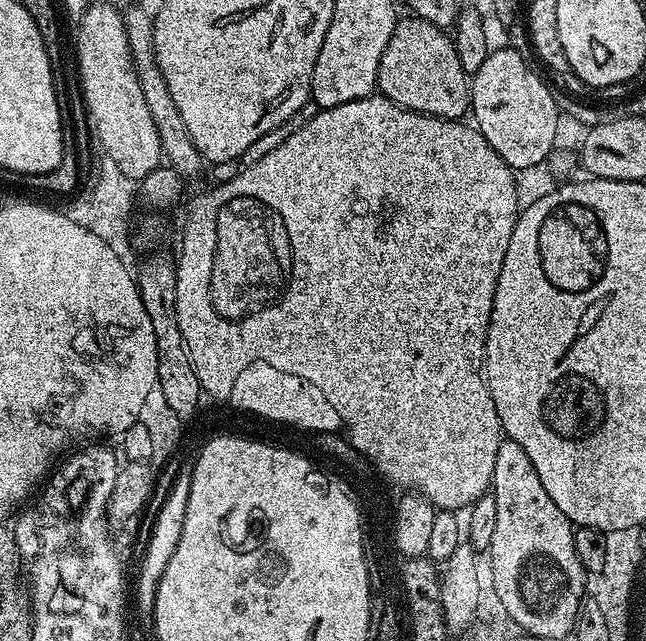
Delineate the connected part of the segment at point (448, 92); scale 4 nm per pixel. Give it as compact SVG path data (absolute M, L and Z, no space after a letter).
M405 16L405 20L397 19L394 34L382 50L376 79L379 91L387 100L412 112L437 116L439 120L460 120L470 108L470 76L458 62L453 37L421 16Z

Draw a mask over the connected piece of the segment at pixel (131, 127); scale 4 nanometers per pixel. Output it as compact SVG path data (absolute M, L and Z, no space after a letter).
M101 2L90 8L79 21L80 41L76 44L76 60L80 63L78 72L79 90L83 95L87 127L92 127L100 148L107 159L122 172L126 178L142 181L146 174L161 167L164 151L158 138L158 126L154 126L154 118L150 118L150 109L146 107L146 98L142 98L142 86L138 86L138 74L132 65L130 42L126 42L126 34L122 27L122 12L112 4Z

